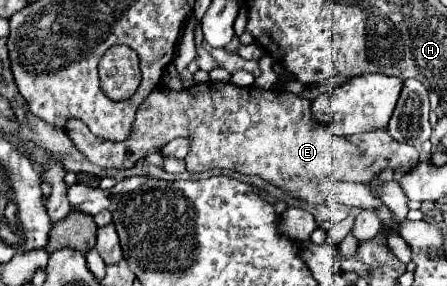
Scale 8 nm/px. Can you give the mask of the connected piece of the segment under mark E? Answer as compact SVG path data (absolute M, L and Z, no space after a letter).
M214 81L182 91L152 91L138 107L132 135L122 143L112 143L92 135L80 119L68 119L66 133L76 149L100 167L118 167L118 155L124 159L124 147L148 147L148 153L152 153L176 137L192 137L192 147L186 155L186 169L190 173L202 173L218 167L234 169L246 175L262 175L272 185L310 203L324 201L328 197L330 183L370 183L382 169L408 173L418 165L418 151L410 145L394 141L388 131L334 137L326 127L312 121L310 101L300 95L278 89L240 88L232 83Z

